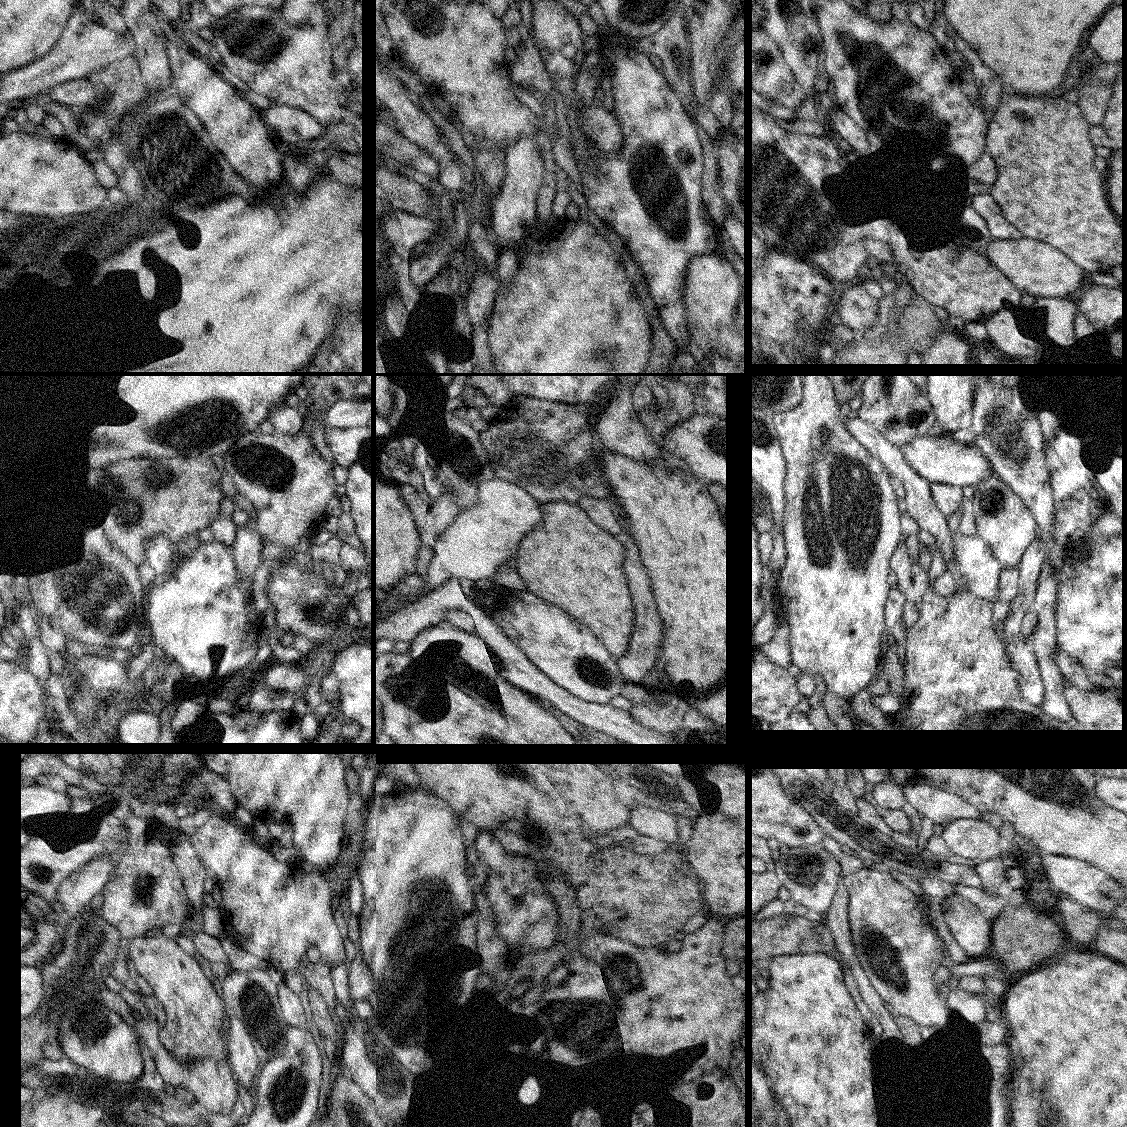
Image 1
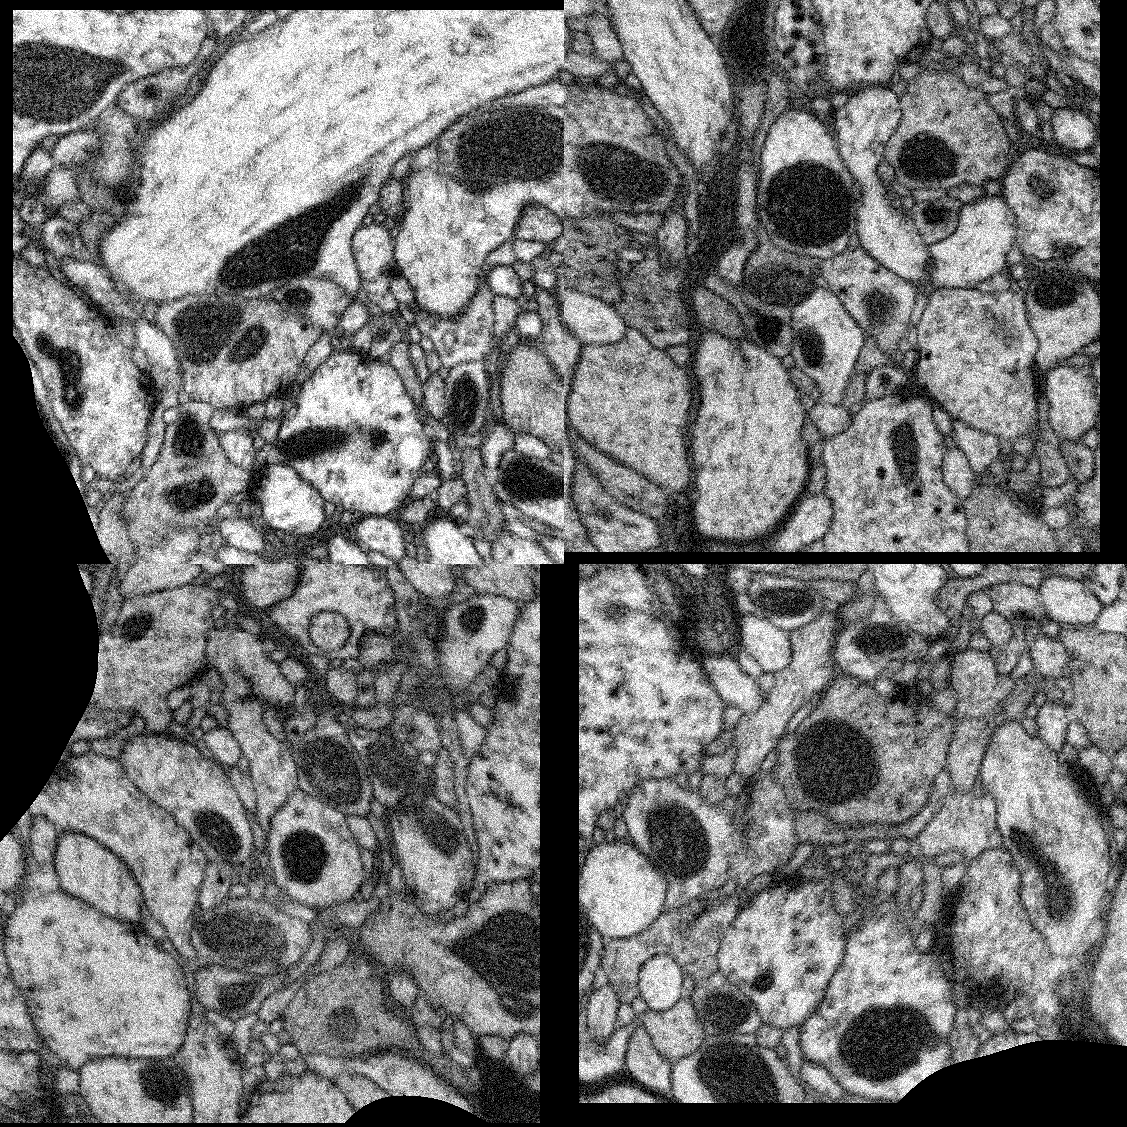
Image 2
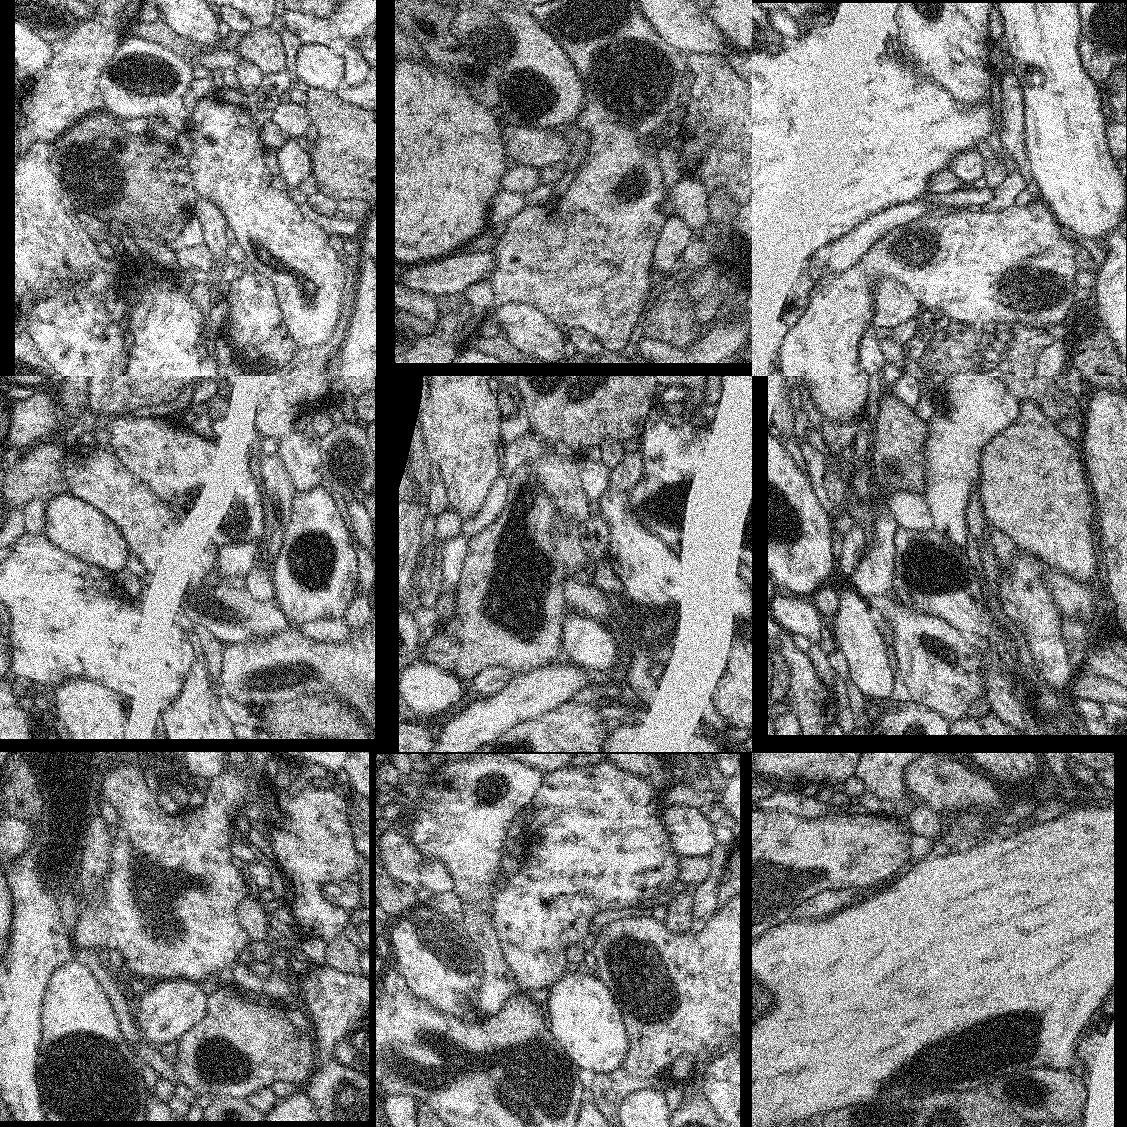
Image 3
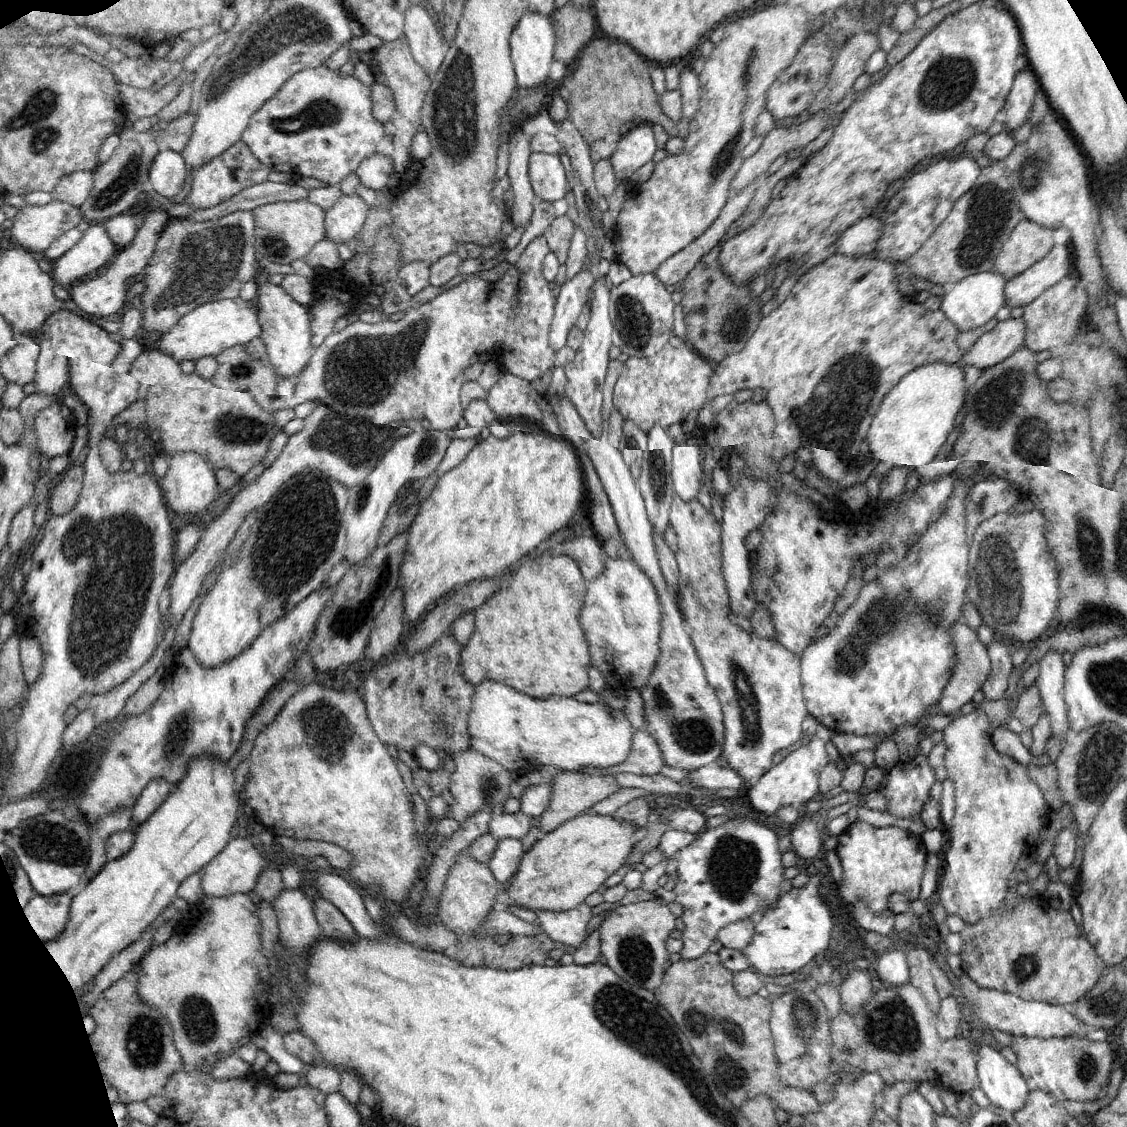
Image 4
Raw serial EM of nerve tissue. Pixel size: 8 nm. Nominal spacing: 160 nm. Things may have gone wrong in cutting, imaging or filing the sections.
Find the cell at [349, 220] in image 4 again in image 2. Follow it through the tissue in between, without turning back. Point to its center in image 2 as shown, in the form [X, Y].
[1073, 407]

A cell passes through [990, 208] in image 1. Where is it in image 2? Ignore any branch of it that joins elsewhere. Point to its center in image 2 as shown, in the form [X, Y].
[1085, 32]

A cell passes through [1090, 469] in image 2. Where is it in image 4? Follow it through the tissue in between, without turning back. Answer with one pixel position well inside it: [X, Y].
[372, 173]

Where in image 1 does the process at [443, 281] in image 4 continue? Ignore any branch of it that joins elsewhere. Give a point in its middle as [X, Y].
[895, 602]

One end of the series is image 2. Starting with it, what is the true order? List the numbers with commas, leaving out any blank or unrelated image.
2, 3, 4, 1

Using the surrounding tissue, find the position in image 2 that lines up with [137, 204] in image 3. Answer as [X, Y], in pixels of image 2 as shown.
[873, 784]

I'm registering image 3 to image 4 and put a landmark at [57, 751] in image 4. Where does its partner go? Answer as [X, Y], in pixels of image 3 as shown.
[91, 769]

